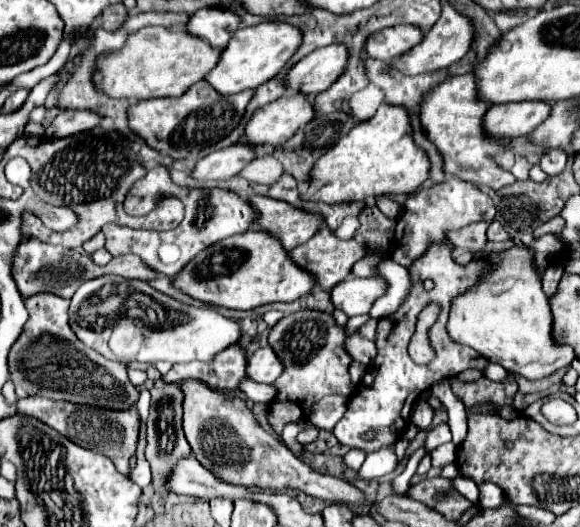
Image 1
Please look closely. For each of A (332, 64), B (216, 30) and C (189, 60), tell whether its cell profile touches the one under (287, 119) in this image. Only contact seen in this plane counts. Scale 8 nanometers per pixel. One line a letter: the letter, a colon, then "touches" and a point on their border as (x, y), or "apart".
A: touches (301, 92)
B: apart
C: apart

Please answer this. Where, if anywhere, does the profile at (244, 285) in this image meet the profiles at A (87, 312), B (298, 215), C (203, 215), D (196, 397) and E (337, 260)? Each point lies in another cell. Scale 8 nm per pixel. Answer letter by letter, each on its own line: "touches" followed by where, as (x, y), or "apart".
A: touches (210, 304)
B: touches (274, 234)
C: touches (209, 247)
D: apart
E: touches (303, 268)

